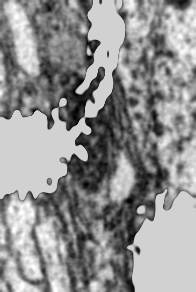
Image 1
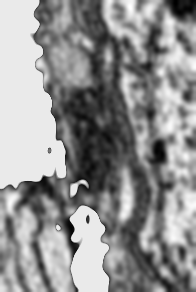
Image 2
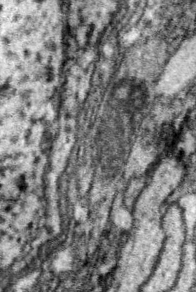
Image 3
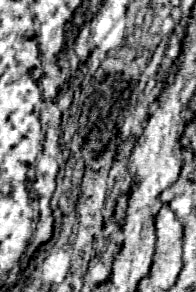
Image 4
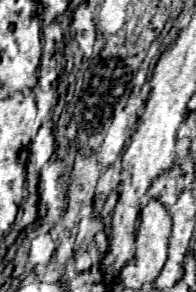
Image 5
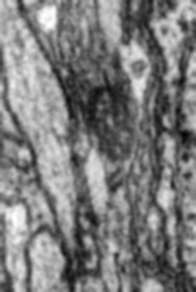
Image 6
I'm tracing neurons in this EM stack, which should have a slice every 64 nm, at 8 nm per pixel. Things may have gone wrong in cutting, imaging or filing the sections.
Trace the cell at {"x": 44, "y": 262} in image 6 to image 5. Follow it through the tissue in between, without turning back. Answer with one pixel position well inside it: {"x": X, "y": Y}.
{"x": 154, "y": 223}

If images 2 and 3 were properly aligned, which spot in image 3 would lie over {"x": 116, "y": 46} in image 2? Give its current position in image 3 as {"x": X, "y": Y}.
{"x": 102, "y": 39}

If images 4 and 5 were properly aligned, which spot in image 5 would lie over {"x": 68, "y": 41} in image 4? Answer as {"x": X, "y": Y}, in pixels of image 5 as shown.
{"x": 71, "y": 27}

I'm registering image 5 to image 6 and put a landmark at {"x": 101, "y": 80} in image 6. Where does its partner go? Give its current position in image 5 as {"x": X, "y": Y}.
{"x": 120, "y": 44}

